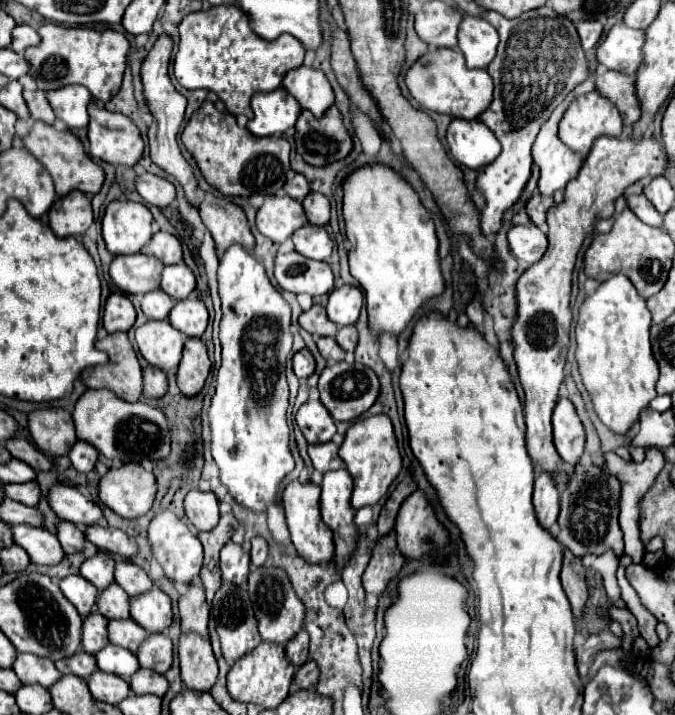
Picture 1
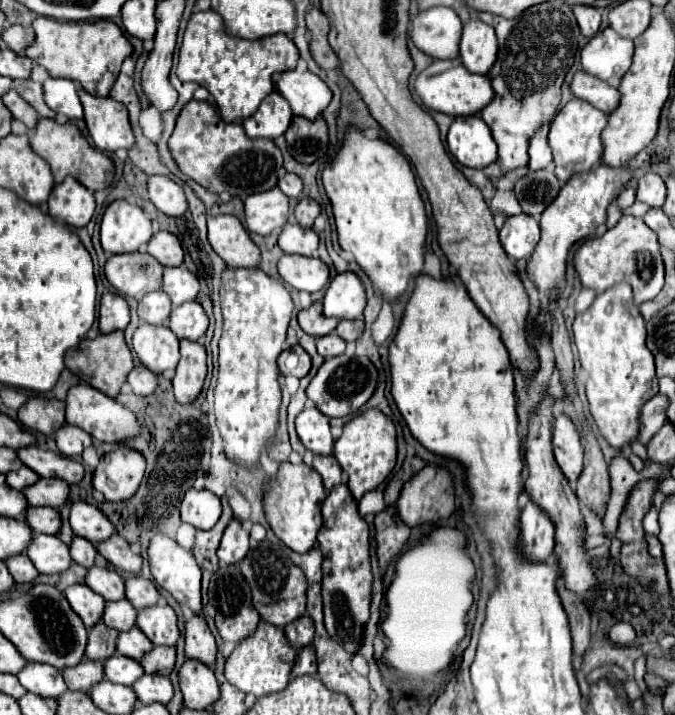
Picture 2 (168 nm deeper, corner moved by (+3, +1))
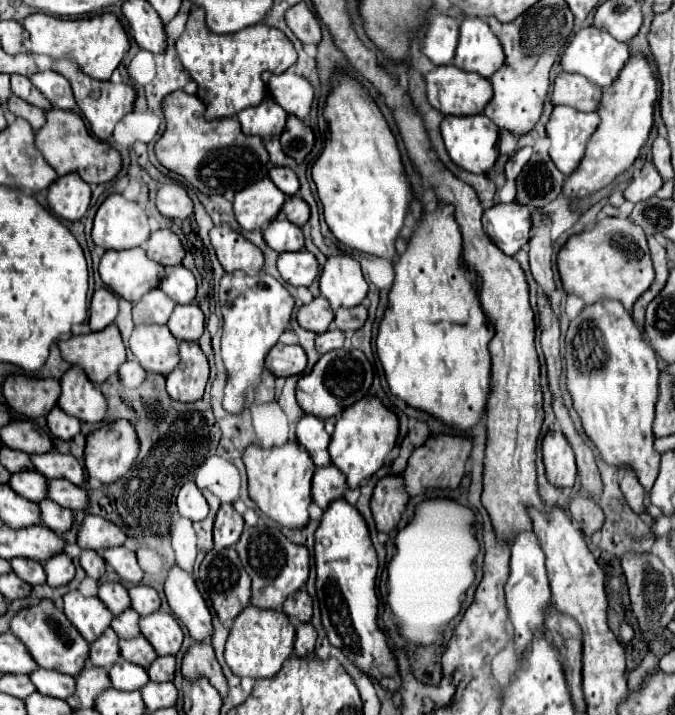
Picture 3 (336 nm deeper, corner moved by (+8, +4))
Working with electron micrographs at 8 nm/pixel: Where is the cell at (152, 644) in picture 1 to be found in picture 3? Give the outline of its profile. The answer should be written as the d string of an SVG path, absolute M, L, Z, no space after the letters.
M160 655L150 663L146 671L150 675L150 681L172 681L176 671L176 659L174 655Z

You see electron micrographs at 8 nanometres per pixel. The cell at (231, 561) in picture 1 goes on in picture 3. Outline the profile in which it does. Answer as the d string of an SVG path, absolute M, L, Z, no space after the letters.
M222 503L216 521L214 521L214 549L222 551L226 547L234 547L242 535L244 519L242 515L228 503Z

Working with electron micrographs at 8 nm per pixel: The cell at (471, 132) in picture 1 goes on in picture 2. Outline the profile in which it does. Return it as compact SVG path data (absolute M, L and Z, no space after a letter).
M479 116L455 118L447 134L447 146L451 156L467 168L485 168L497 160L497 144Z

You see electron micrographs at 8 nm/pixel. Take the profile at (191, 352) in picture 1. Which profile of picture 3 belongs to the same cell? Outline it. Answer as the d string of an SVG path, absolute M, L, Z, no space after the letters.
M180 343L180 363L166 377L166 391L176 401L196 401L204 395L208 381L208 361L198 343Z

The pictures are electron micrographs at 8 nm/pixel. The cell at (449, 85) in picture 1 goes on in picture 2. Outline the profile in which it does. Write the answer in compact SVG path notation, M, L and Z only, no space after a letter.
M459 58L455 60L435 60L427 70L423 70L415 80L415 90L421 96L423 104L431 110L449 114L449 116L471 116L481 112L493 100L493 88L487 76L471 74L465 70Z

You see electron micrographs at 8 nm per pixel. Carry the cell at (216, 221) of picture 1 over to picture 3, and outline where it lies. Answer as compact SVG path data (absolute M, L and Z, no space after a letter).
M222 223L212 227L210 241L226 273L240 269L248 275L256 275L262 271L262 265L264 265L262 251L254 243L250 243L246 237L236 233L230 225Z

